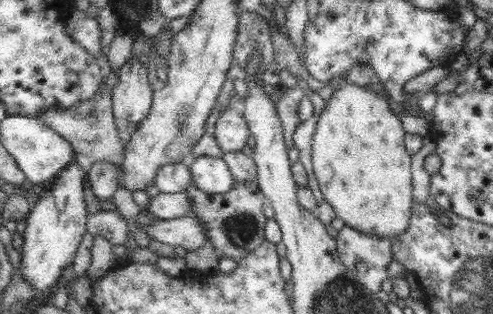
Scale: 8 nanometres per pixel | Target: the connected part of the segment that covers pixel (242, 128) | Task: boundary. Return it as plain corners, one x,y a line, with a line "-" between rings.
227,107
221,111
217,121
210,128
210,133
215,138
222,153
240,152
250,135
247,132
243,117
234,108

